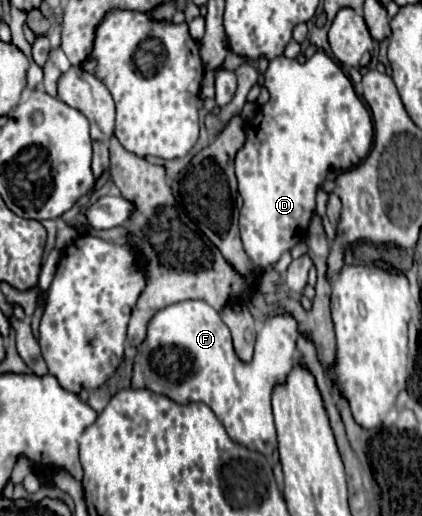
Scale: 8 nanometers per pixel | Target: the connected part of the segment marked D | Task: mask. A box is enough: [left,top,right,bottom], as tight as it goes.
[234,52,372,268]

